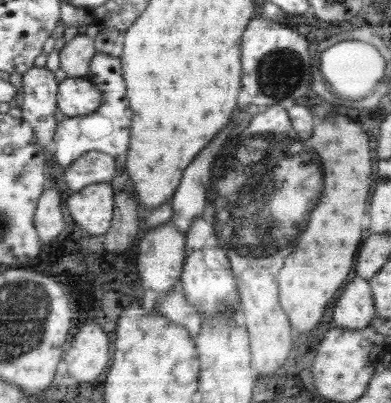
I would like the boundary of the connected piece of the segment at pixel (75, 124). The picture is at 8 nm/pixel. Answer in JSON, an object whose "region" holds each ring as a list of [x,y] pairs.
{"region":[[[96,52],[89,64],[89,74],[85,76],[89,81],[95,83],[103,91],[103,102],[101,106],[91,114],[85,116],[66,117],[56,126],[55,160],[57,164],[68,169],[77,158],[89,152],[110,154],[121,160],[125,152],[129,150],[129,124],[131,124],[131,110],[127,102],[127,90],[125,90],[125,79],[122,75],[120,58],[111,58],[103,52]]]}

